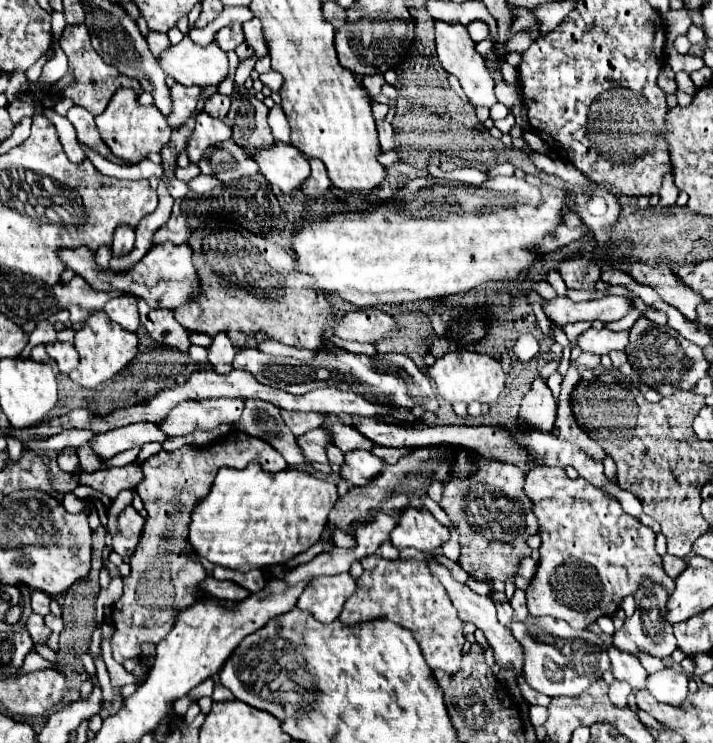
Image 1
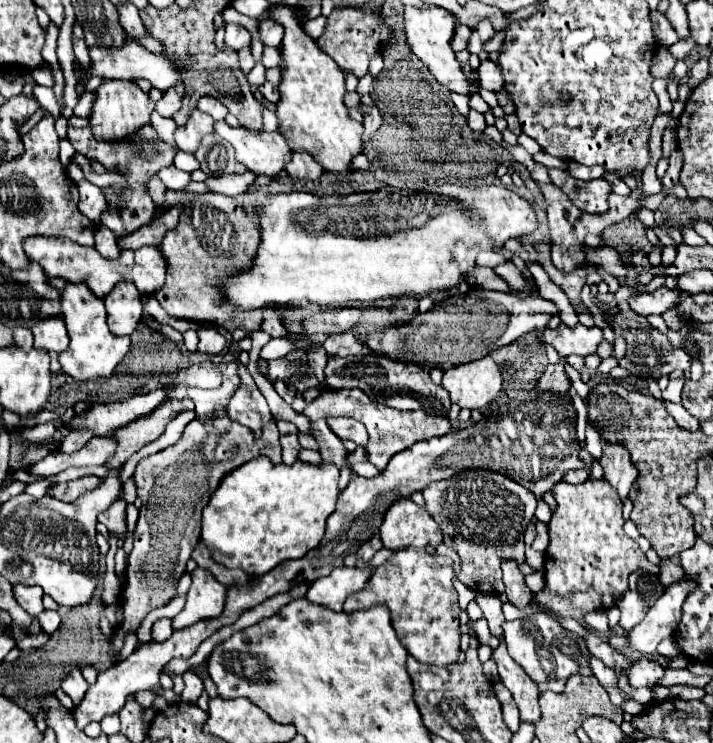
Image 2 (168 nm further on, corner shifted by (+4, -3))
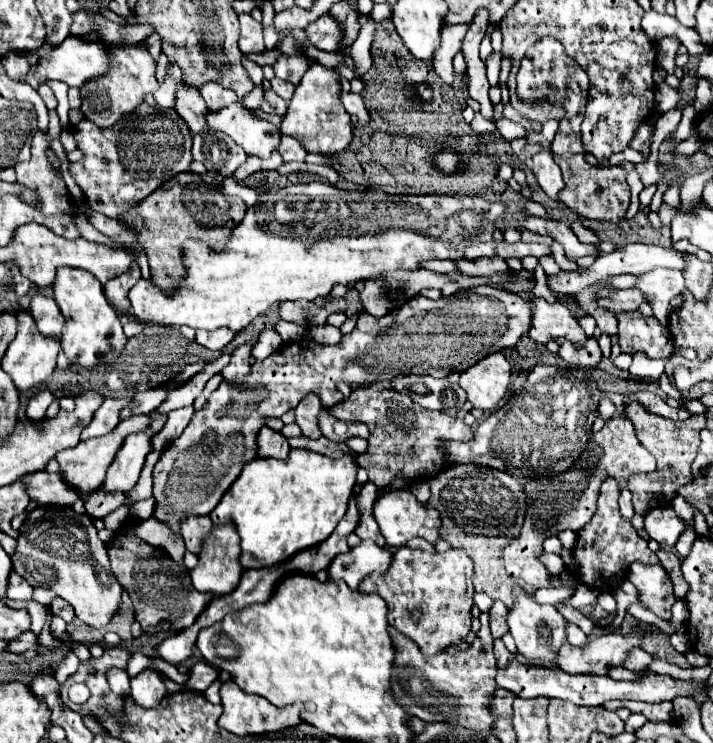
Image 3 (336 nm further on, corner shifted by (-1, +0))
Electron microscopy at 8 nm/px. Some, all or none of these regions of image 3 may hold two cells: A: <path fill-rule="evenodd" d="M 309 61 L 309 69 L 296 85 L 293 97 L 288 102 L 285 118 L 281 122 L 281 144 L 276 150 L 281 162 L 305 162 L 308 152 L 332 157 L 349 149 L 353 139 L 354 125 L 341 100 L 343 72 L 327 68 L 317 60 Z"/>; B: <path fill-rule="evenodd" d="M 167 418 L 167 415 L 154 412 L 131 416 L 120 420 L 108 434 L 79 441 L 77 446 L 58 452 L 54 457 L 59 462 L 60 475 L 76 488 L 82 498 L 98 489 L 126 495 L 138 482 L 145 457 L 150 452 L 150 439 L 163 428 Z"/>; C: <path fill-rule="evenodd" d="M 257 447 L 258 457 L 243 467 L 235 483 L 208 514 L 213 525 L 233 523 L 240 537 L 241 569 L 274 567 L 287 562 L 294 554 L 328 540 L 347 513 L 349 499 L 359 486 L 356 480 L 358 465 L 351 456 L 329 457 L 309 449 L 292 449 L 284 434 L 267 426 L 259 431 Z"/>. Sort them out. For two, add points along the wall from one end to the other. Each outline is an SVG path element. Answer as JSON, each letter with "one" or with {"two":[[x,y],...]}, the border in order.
{"A":{"two":[[282,136],[294,137],[307,152]]},"B":{"two":[[151,414],[150,427],[146,431],[131,433],[122,442],[106,470],[100,489]]},"C":{"two":[[292,449],[284,459],[258,457]]}}

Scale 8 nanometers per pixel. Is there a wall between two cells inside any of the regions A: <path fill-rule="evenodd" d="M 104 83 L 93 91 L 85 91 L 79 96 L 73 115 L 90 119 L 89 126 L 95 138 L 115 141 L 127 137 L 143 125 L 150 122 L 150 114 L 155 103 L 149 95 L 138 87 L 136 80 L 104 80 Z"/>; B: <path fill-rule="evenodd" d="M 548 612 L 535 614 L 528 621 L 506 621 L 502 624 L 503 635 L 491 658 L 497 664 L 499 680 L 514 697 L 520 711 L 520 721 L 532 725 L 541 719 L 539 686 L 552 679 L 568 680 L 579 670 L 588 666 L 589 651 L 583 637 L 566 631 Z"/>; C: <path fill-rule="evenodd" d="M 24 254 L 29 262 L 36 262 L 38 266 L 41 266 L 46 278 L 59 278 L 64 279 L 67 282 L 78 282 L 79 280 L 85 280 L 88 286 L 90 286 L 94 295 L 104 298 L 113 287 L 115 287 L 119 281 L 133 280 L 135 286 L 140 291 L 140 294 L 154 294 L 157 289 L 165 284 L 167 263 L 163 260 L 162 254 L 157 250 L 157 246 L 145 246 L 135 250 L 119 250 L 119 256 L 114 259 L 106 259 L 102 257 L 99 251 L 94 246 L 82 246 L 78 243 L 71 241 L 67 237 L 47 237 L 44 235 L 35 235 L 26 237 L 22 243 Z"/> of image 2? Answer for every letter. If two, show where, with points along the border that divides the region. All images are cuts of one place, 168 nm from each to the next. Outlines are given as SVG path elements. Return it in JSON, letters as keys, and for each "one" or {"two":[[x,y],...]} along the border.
{"A":{"two":[[95,92],[91,105],[87,117]]},"B":{"two":[[502,637],[507,653],[537,685]]},"C":"one"}

